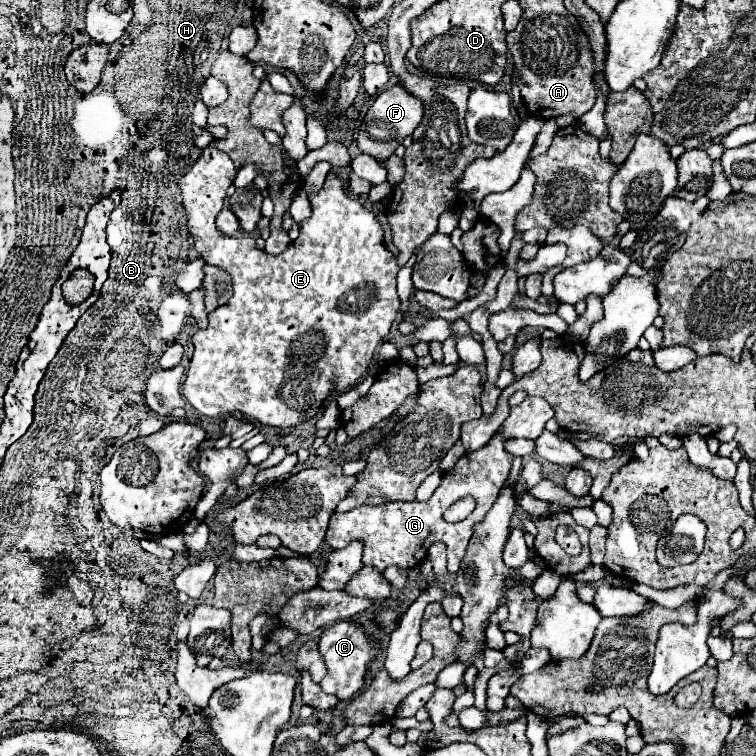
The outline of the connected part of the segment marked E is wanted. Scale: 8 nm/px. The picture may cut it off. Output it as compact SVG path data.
M213 146L205 148L203 156L197 160L197 164L185 174L179 178L179 188L181 188L181 196L183 196L183 208L187 210L187 228L189 228L189 234L193 236L193 246L195 250L199 252L201 258L207 260L207 264L213 264L213 266L219 266L223 268L225 272L231 274L233 278L233 298L229 298L229 302L217 310L213 310L209 314L209 326L205 330L199 330L195 332L193 336L193 358L191 358L191 364L189 364L189 370L187 370L187 378L185 378L185 384L183 384L183 394L185 398L189 400L189 404L203 416L223 416L223 414L235 414L235 416L243 416L243 418L253 418L261 424L267 424L267 426L275 426L275 428L293 428L309 418L315 418L321 414L321 406L325 404L325 400L333 398L333 396L339 396L341 392L345 392L347 388L355 386L367 372L369 364L371 364L371 358L375 354L375 348L383 342L383 338L389 334L389 328L399 312L399 298L397 298L397 288L395 288L395 278L397 278L397 272L399 272L399 266L395 262L395 256L383 246L383 228L379 224L379 220L375 218L375 214L367 208L363 208L357 200L349 198L349 194L345 192L343 188L343 182L339 178L335 178L333 174L327 176L323 188L317 192L317 194L311 194L309 200L311 200L311 208L313 208L313 214L309 220L305 220L301 224L301 234L295 242L289 244L289 248L279 254L279 256L271 256L267 252L261 252L255 248L255 240L253 238L235 238L235 236L225 236L217 230L215 226L215 218L217 214L221 212L223 208L223 202L225 202L225 196L227 196L227 188L231 186L233 178L235 178L237 170L233 166L233 162L229 160L229 156Z

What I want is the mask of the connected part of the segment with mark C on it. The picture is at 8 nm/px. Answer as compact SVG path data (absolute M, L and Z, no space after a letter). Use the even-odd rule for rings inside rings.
M337 622L323 630L319 640L319 652L327 664L327 676L319 682L323 692L337 696L339 700L351 700L363 688L363 676L369 662L377 656L377 646L367 640L365 630L355 622Z

